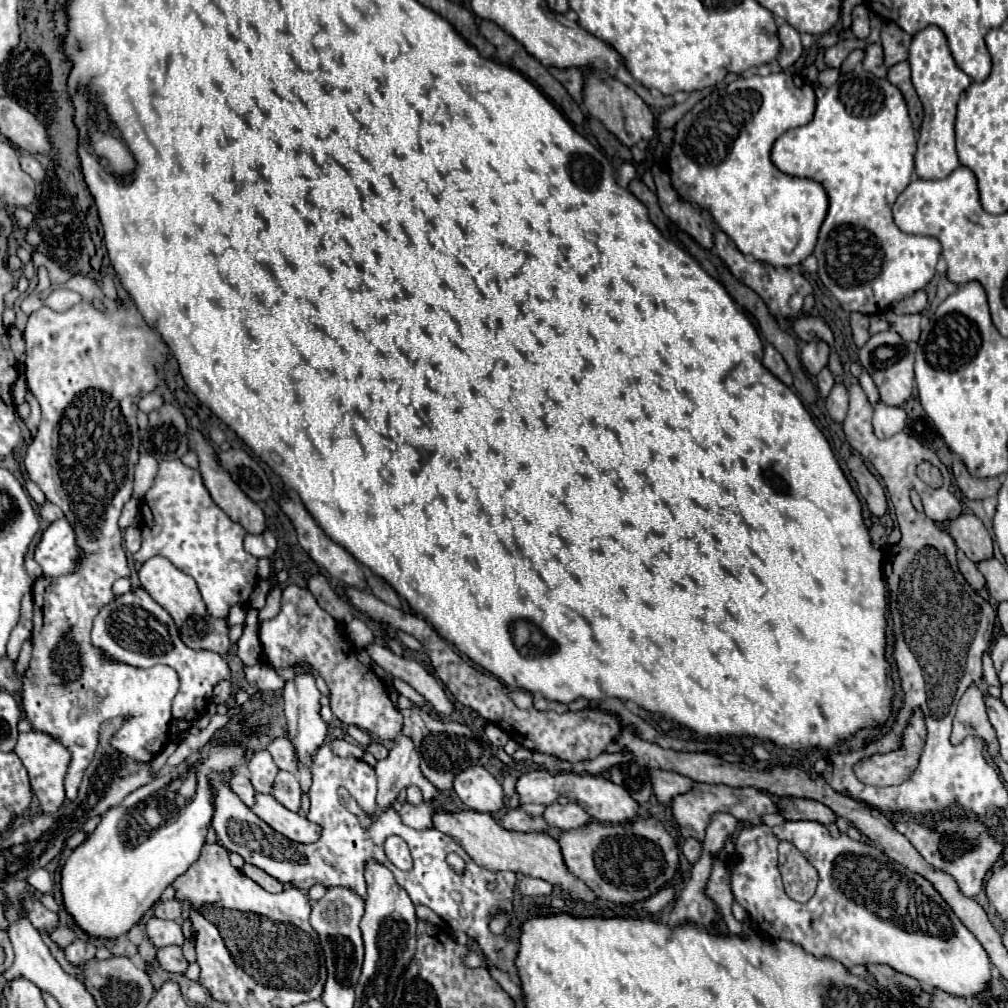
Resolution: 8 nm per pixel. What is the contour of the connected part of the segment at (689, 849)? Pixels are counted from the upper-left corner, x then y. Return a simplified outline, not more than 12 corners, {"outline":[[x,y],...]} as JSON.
{"outline":[[686,839],[682,853],[690,863],[700,857],[702,845]]}

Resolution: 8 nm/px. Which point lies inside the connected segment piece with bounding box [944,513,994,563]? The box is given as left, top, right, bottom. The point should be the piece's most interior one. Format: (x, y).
(970, 535)

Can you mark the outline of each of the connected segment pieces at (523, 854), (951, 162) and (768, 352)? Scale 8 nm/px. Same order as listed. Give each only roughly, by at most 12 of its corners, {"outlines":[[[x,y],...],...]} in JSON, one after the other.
{"outlines":[[[478,811],[436,813],[490,871],[544,879],[572,901],[598,895],[546,833],[510,833]],[[928,25],[908,62],[924,105],[918,177],[960,165],[956,103],[972,79],[956,65],[946,35]],[[768,343],[764,365],[786,385],[792,385],[782,355]]]}

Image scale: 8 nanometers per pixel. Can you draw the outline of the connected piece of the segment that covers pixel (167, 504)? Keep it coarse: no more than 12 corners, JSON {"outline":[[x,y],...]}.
{"outline":[[160,461],[144,563],[188,573],[212,617],[250,605],[256,557],[202,475]]}

